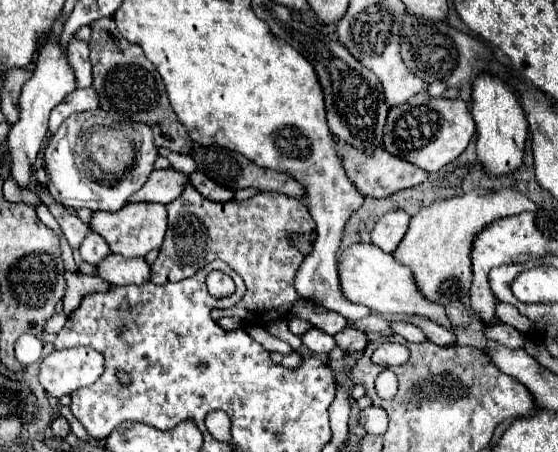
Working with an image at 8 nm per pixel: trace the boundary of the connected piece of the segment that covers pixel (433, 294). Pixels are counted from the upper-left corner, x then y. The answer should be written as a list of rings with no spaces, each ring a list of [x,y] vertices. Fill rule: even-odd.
[[[474,189],[462,197],[452,197],[444,201],[436,201],[424,207],[418,215],[410,219],[410,227],[396,247],[396,261],[408,269],[412,269],[414,283],[418,291],[430,303],[448,305],[470,291],[472,285],[472,267],[468,261],[468,249],[472,247],[472,237],[476,237],[478,229],[486,227],[488,223],[524,212],[537,212],[539,207],[522,193],[512,189],[500,189],[496,193]]]

